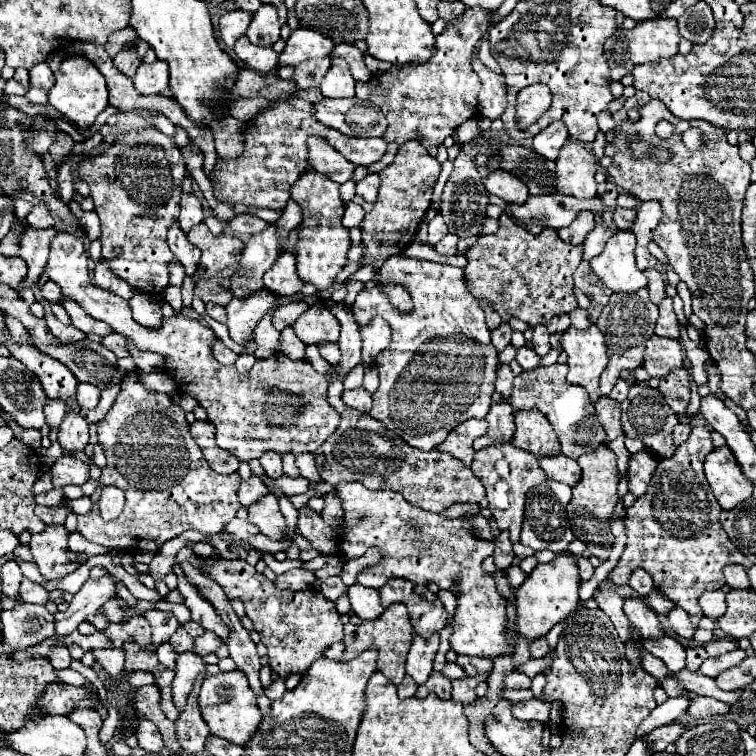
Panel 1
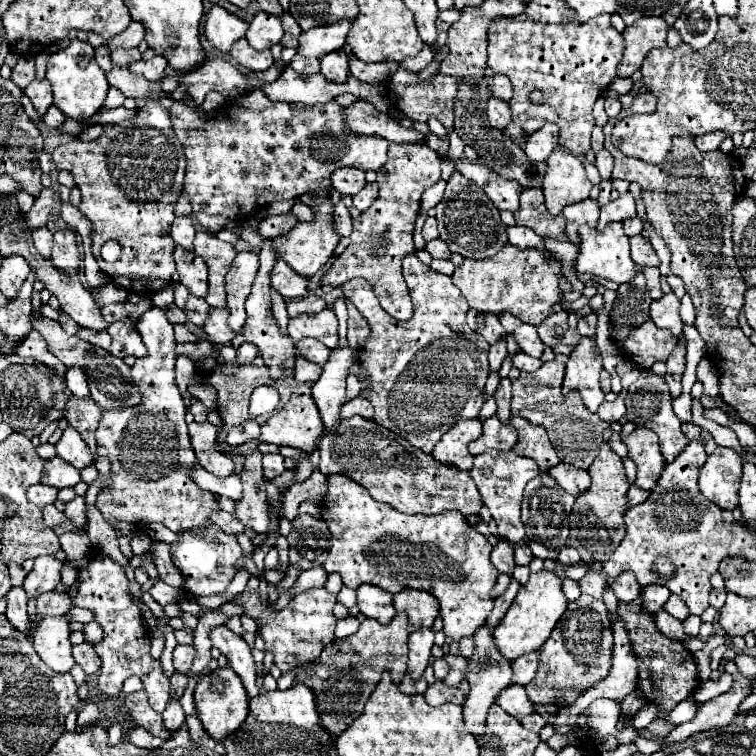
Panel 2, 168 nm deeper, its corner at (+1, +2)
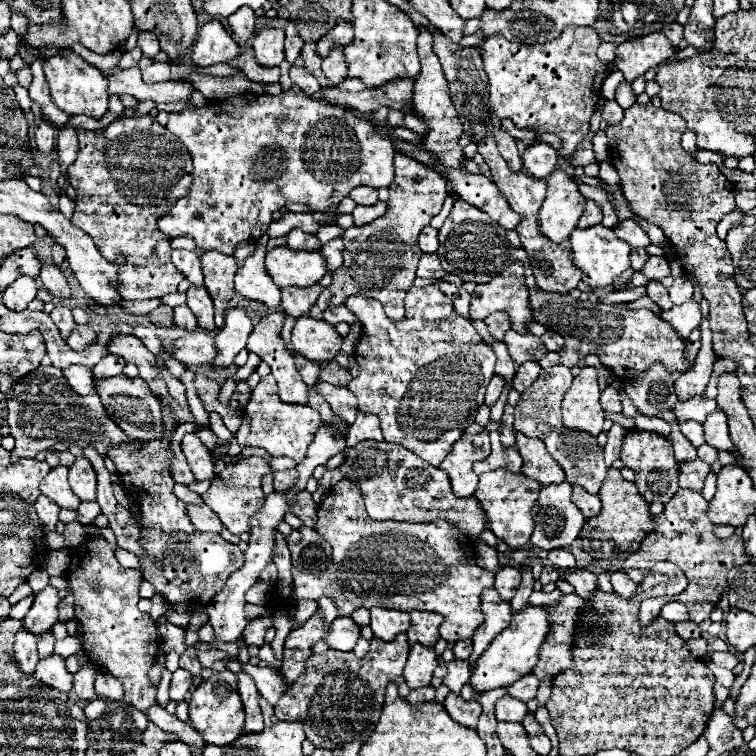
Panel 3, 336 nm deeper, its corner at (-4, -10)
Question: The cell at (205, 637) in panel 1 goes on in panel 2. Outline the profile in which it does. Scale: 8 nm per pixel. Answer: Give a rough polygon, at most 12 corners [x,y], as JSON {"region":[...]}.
{"region":[[176,646],[174,670],[186,674],[194,658],[192,646]]}

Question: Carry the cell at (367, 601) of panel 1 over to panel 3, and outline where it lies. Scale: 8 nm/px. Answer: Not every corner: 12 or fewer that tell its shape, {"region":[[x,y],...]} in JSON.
{"region":[[371,608],[373,634],[385,642],[407,632],[407,612]]}

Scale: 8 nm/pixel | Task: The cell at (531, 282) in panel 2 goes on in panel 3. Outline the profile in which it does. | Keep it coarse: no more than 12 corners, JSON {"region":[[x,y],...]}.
{"region":[[515,262],[471,294],[471,318],[503,310],[511,328],[535,322],[525,266]]}

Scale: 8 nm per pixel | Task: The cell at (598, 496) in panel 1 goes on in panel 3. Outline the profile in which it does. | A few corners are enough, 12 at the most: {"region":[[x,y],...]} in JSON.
{"region":[[617,468],[579,538],[595,564],[621,570],[655,528],[649,504]]}

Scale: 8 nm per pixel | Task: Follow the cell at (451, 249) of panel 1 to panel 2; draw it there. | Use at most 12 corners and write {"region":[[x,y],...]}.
{"region":[[440,238],[426,242],[432,258],[450,260],[450,250]]}

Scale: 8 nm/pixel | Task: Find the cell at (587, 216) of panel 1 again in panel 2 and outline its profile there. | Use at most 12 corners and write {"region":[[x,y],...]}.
{"region":[[588,198],[562,210],[566,234],[578,246],[578,228],[596,226],[598,202]]}

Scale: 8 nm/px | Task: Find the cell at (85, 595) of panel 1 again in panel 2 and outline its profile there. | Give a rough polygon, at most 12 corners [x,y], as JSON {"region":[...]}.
{"region":[[64,616],[44,618],[32,636],[36,654],[54,672],[74,658]]}

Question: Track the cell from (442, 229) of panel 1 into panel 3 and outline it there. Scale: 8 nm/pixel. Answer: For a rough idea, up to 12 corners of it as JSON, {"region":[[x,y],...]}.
{"region":[[427,226],[419,234],[419,248],[435,254],[437,230]]}

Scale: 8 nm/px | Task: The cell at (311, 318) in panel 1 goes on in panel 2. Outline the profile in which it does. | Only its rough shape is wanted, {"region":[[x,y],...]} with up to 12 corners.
{"region":[[332,310],[298,314],[288,322],[292,340],[316,338],[338,344]]}

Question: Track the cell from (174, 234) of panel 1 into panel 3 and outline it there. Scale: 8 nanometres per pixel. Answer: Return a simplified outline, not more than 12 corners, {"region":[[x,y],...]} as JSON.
{"region":[[189,286],[187,306],[201,328],[215,330],[205,286]]}

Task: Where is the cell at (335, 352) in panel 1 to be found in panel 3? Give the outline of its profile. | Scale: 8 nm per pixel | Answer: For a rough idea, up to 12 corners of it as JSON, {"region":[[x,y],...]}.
{"region":[[297,354],[297,370],[307,386],[319,382],[321,364]]}

